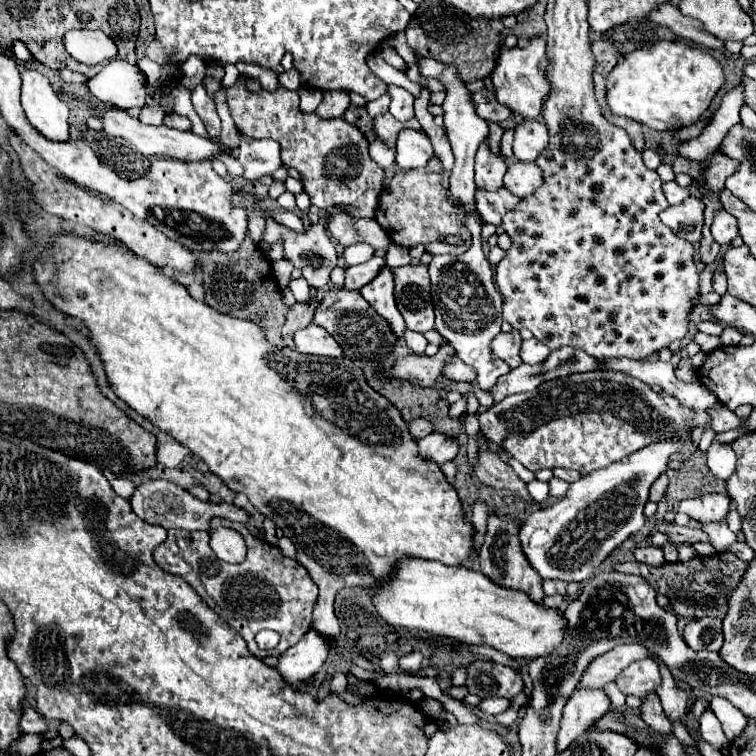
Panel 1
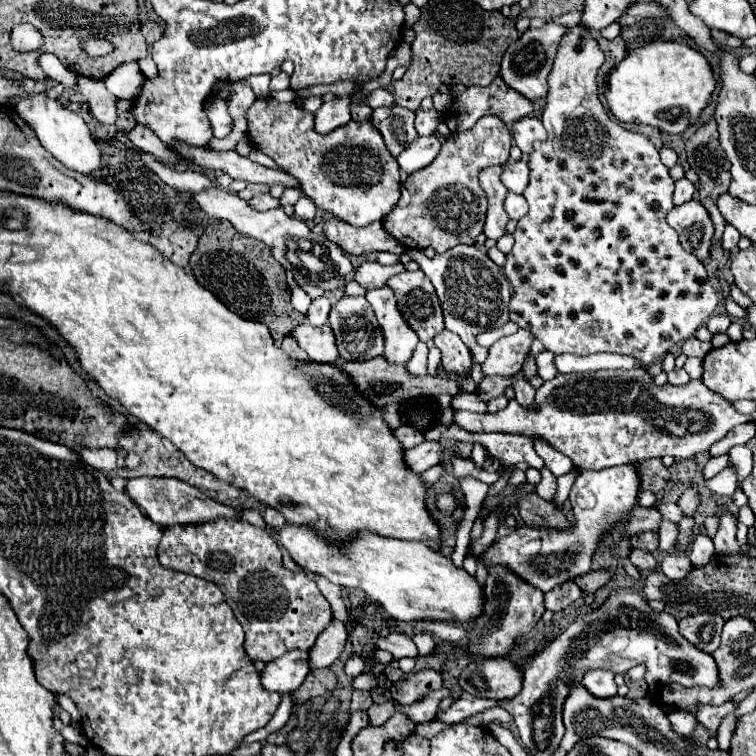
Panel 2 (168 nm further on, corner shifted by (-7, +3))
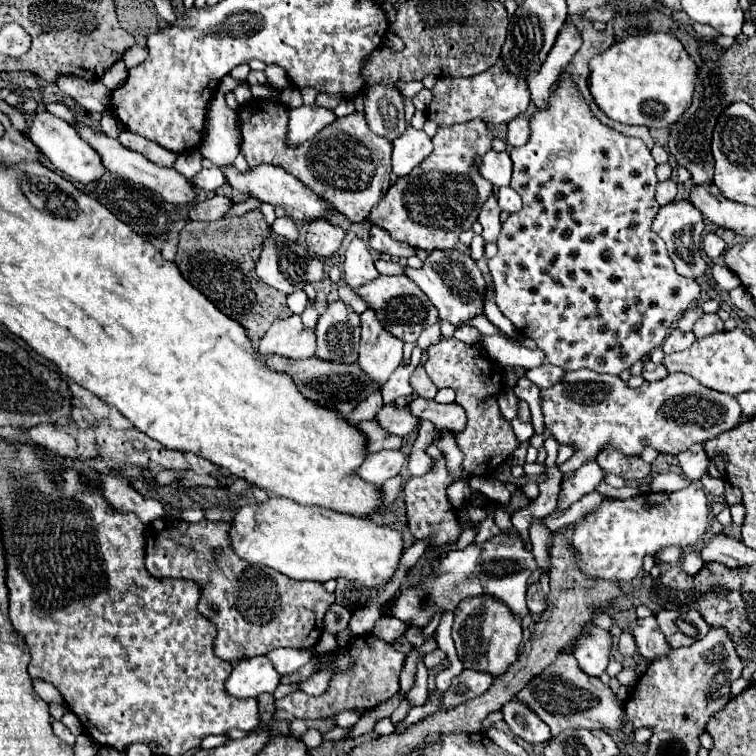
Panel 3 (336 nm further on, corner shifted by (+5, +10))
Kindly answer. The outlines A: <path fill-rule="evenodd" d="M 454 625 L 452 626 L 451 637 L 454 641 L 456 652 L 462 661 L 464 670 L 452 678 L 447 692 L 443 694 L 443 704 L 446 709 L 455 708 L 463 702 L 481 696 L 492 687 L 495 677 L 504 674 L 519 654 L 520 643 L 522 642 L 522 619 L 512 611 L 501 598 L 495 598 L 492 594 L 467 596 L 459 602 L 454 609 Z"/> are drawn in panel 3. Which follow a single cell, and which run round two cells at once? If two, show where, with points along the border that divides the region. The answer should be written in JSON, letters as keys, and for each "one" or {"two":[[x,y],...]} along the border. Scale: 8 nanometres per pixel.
{"A":{"two":[[464,669],[466,667],[481,669],[494,677]]}}

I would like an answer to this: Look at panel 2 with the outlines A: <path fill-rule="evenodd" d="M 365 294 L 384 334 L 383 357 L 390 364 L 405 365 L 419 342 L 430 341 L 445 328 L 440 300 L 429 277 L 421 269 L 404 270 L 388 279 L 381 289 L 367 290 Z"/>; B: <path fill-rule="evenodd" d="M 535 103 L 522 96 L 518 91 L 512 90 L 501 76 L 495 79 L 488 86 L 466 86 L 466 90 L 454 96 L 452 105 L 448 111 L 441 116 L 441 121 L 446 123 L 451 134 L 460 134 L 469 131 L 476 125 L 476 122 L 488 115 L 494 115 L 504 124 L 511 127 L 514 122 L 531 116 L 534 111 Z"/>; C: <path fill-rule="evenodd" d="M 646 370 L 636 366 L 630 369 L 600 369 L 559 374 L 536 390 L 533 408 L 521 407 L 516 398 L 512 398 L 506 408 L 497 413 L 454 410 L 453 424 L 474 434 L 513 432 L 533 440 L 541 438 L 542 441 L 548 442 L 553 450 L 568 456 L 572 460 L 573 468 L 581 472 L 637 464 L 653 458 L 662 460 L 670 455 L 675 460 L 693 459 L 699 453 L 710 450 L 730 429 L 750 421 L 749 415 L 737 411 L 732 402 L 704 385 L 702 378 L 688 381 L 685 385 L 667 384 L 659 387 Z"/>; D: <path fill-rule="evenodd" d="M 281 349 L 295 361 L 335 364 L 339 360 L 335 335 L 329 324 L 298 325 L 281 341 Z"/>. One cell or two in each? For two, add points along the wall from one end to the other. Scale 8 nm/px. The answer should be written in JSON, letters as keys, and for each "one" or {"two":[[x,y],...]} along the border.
{"A":{"two":[[385,286],[392,291],[401,317],[415,333],[419,341]]},"B":"one","C":"one","D":{"two":[[291,334],[300,347],[310,360]]}}

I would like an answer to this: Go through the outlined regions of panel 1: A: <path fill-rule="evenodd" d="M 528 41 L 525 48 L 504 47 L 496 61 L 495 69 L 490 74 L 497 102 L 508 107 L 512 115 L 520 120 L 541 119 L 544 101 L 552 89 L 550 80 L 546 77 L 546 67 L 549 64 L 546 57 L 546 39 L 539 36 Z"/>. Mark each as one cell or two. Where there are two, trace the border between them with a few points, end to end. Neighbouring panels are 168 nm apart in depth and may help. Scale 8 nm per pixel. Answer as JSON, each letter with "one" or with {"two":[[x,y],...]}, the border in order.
{"A":"one"}

